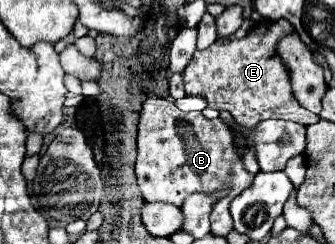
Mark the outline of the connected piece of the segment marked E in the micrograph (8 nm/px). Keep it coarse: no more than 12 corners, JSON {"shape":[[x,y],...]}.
{"shape":[[285,19],[195,51],[185,95],[243,129],[267,119],[305,127],[275,43]]}

